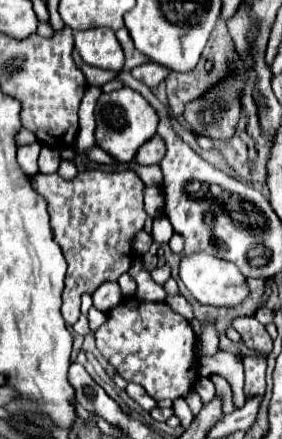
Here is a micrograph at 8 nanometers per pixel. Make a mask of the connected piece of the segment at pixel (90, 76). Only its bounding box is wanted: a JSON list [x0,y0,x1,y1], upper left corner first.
[73,53,121,87]

